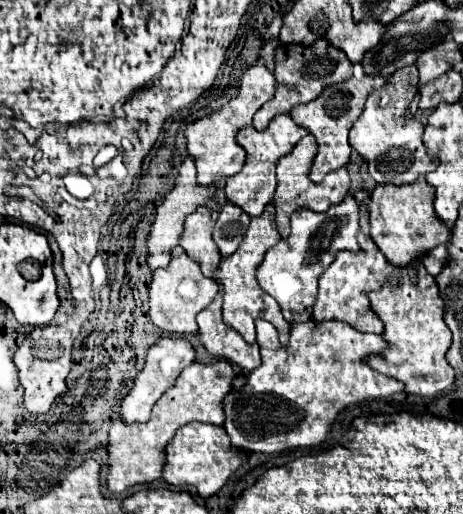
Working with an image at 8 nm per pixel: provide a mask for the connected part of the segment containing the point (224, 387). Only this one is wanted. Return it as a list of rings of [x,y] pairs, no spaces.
[[[220,359],[216,363],[192,363],[188,369],[184,369],[178,377],[178,381],[160,397],[160,401],[152,409],[152,417],[148,423],[140,425],[126,425],[120,419],[116,419],[110,427],[108,435],[108,491],[112,495],[118,495],[134,485],[140,483],[152,483],[160,479],[162,467],[164,467],[164,447],[172,439],[178,427],[202,421],[202,423],[224,423],[224,411],[222,401],[232,389],[232,367],[228,361]]]

